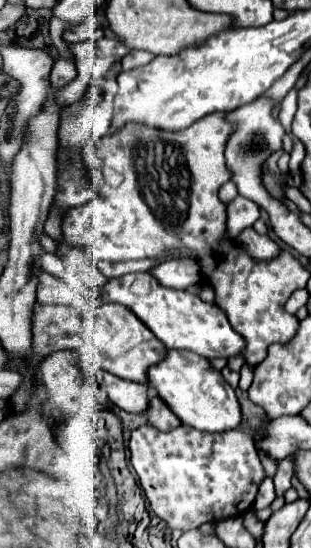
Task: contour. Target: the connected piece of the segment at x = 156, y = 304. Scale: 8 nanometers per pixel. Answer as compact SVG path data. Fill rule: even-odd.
M129 273L109 279L101 287L99 301L107 303L109 299L129 307L169 349L189 349L205 359L229 359L245 351L245 339L227 323L227 315L223 315L223 309L217 307L217 303L207 303L187 289L171 291L161 283L155 283L151 273Z

